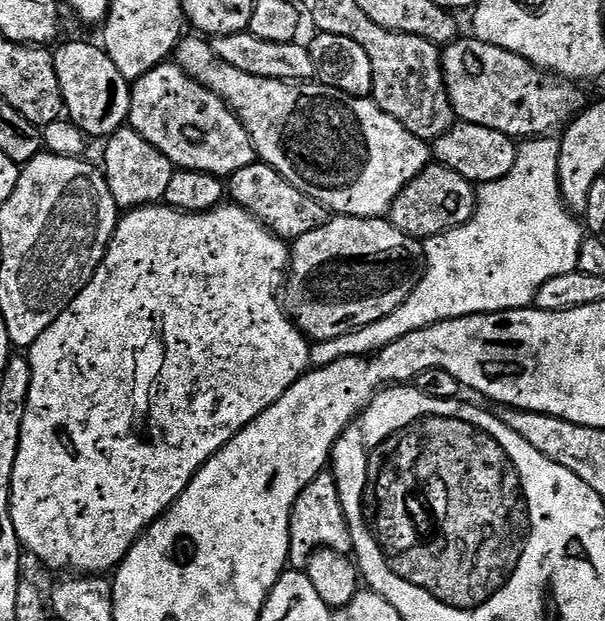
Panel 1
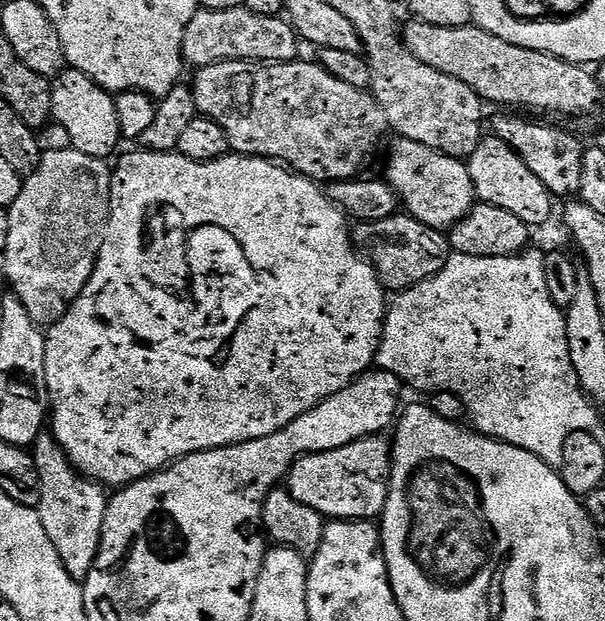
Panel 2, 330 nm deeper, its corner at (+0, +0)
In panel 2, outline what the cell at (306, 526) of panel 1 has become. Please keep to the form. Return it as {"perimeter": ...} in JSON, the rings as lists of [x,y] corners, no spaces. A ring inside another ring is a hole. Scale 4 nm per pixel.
{"perimeter":[[[383,435],[363,436],[361,440],[338,446],[338,450],[312,452],[292,464],[286,477],[290,495],[302,506],[318,510],[325,521],[375,521],[384,515],[388,497],[388,479],[392,469],[392,445]]]}

